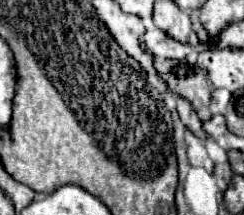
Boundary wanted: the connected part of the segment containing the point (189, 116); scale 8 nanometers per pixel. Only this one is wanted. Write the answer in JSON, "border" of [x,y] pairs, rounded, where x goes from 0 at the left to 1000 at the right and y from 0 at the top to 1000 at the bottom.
{"border":[[[725,447],[725,521],[734,521],[734,540],[742,540],[742,567],[750,567],[783,614],[799,614],[799,633],[816,633],[824,651],[848,642],[848,623],[832,614],[824,558],[816,558],[816,540],[799,530],[799,512],[783,502],[783,484],[775,484],[766,465],[750,465],[750,456],[734,456],[734,447]]]}

